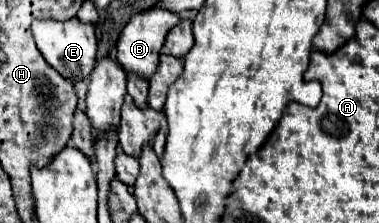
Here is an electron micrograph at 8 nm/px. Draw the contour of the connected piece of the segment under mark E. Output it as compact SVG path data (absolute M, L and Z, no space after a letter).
M76 17L62 21L62 23L52 21L52 19L46 19L46 21L36 19L32 23L32 35L34 35L36 45L38 45L40 53L44 55L44 59L54 69L58 69L58 73L64 79L68 79L72 83L88 79L88 75L92 73L94 63L96 63L96 31L94 31L94 25L82 23Z

